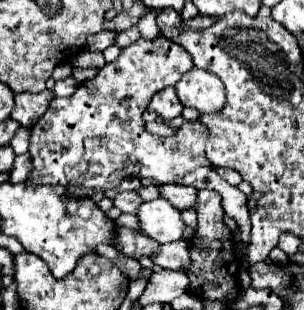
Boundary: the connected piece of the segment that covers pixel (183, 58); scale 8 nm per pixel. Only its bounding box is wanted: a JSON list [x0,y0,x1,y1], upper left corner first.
[28,37,250,257]

